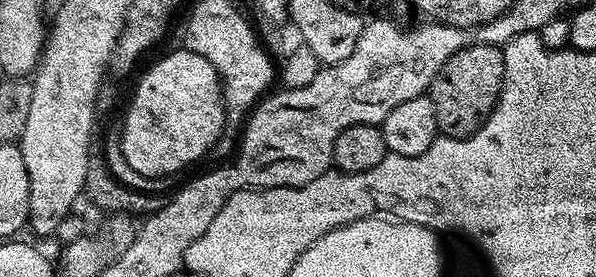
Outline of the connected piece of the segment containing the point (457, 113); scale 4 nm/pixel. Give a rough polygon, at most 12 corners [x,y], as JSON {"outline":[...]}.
{"outline":[[470,44],[428,95],[444,137],[470,137],[498,103],[504,55]]}

